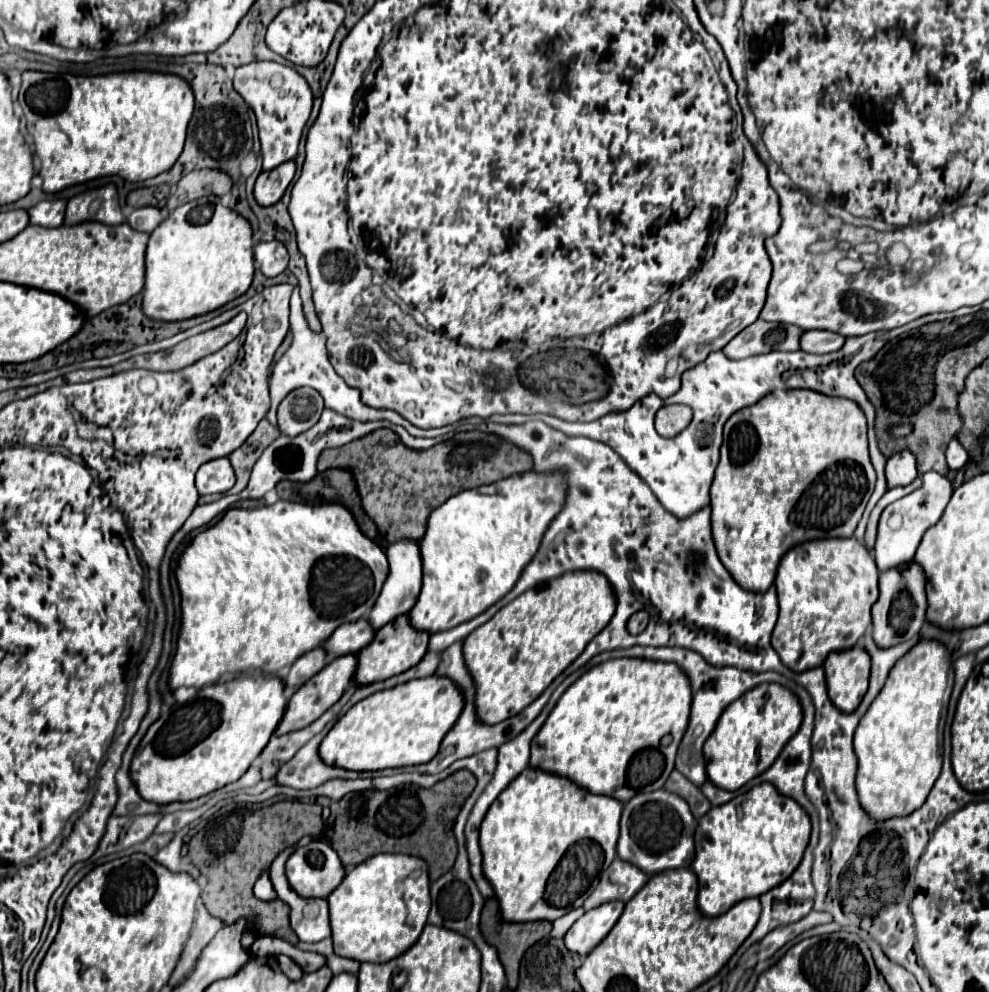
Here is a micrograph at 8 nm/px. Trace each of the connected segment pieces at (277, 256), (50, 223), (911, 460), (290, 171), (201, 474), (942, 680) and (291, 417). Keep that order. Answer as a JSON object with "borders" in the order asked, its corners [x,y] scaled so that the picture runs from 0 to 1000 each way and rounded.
{"borders":[[[[282,243],[260,245],[256,255],[258,255],[256,261],[268,279],[280,279],[282,275],[286,275],[290,271],[292,257],[290,257],[288,247]]],[[[41,203],[35,209],[27,211],[29,227],[39,229],[60,229],[66,219],[66,203]]],[[[909,455],[897,463],[897,471],[895,471],[897,493],[915,491],[915,489],[923,487],[929,479],[931,477],[927,473],[927,463],[921,455]]],[[[290,162],[278,172],[266,172],[260,178],[260,184],[258,184],[258,191],[256,191],[258,203],[264,209],[278,207],[286,199],[296,176],[298,176],[298,162]]],[[[230,461],[209,465],[199,475],[199,495],[201,499],[228,497],[238,489],[238,477]]],[[[929,646],[899,678],[895,693],[881,709],[879,717],[869,727],[865,737],[865,761],[869,765],[867,775],[867,801],[877,824],[883,828],[897,828],[901,824],[915,824],[929,816],[939,797],[943,795],[953,767],[953,733],[958,723],[958,711],[964,695],[964,670],[953,650],[945,646]]],[[[298,392],[282,408],[282,434],[290,441],[300,441],[314,432],[327,414],[327,400],[316,392]]]]}

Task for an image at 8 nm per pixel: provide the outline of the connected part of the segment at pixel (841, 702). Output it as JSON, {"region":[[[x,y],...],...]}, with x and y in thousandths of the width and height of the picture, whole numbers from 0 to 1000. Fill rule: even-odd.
{"region":[[[862,652],[852,658],[840,658],[832,668],[836,684],[836,701],[840,709],[852,717],[862,719],[879,691],[881,664],[873,652]]]}

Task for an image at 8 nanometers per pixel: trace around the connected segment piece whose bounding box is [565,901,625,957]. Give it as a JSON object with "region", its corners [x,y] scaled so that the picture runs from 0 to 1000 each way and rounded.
{"region":[[[618,908],[614,912],[608,912],[606,916],[594,918],[571,941],[571,955],[587,965],[596,963],[620,936],[620,932],[630,920],[630,914],[632,914],[630,908]]]}

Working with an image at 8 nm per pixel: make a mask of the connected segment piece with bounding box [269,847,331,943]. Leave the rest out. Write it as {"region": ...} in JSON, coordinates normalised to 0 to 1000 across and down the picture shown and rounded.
{"region":[[[294,856],[284,858],[284,862],[278,864],[274,870],[274,890],[284,908],[288,908],[294,918],[292,918],[292,928],[294,936],[302,941],[302,949],[308,951],[321,951],[329,945],[333,945],[333,912],[329,906],[306,906],[302,904],[292,892],[288,884],[288,868],[296,860]]]}

